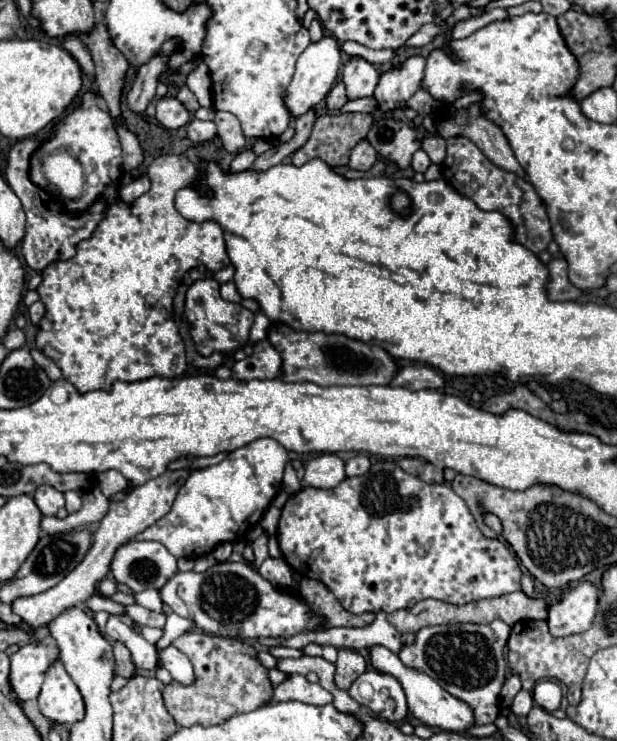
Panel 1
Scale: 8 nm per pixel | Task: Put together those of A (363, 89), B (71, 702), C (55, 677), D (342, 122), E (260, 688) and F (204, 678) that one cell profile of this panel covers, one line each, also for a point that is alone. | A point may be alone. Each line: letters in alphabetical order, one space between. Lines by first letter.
A
B C
D
E F

